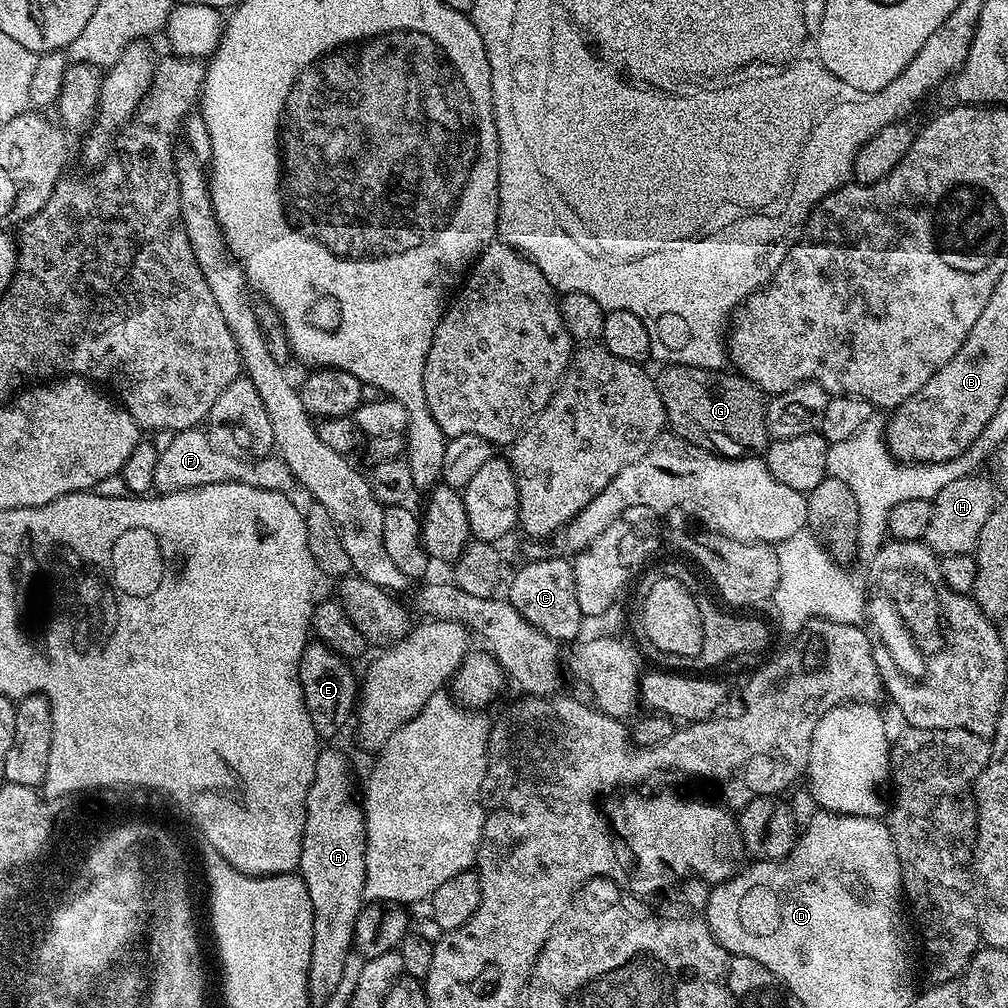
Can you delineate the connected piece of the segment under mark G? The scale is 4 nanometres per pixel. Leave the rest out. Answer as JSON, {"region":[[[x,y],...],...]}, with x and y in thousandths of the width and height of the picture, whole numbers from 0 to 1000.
{"region":[[[663,361],[650,374],[651,386],[657,395],[659,416],[662,424],[681,438],[692,442],[697,448],[708,448],[712,452],[737,454],[753,453],[764,439],[762,424],[760,423],[760,393],[748,379],[729,368],[707,367],[704,365],[689,365],[680,361]]]}

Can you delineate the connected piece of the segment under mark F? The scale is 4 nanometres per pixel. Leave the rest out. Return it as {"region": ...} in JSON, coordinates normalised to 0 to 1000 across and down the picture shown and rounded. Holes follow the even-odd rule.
{"region":[[[197,424],[186,425],[184,429],[176,429],[164,444],[158,445],[151,471],[151,483],[156,489],[176,488],[182,484],[195,484],[209,480],[243,480],[269,488],[289,489],[292,484],[290,468],[277,451],[267,450],[257,454],[243,454],[231,450],[212,439]],[[211,440],[211,441],[210,441]],[[214,443],[214,444],[213,444]]]}

